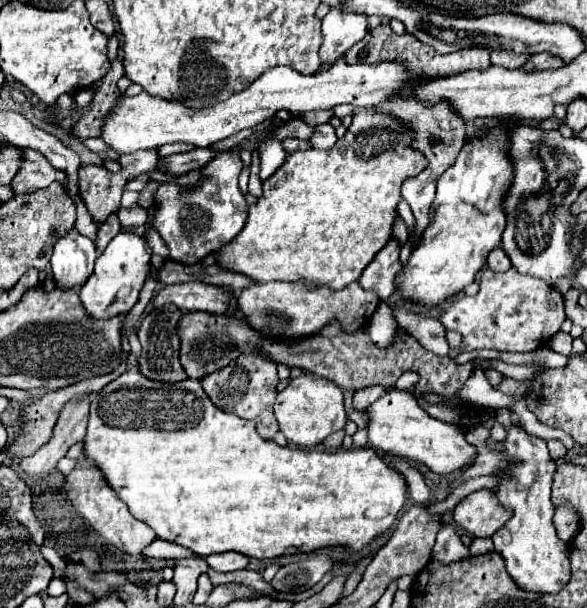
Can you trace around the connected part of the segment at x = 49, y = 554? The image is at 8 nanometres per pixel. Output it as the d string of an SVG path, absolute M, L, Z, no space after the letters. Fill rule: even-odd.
M41 545L41 553L43 553L43 557L51 563L51 567L55 569L55 571L59 571L63 565L65 565L65 559L63 557L59 557L51 547L47 547L47 545Z

